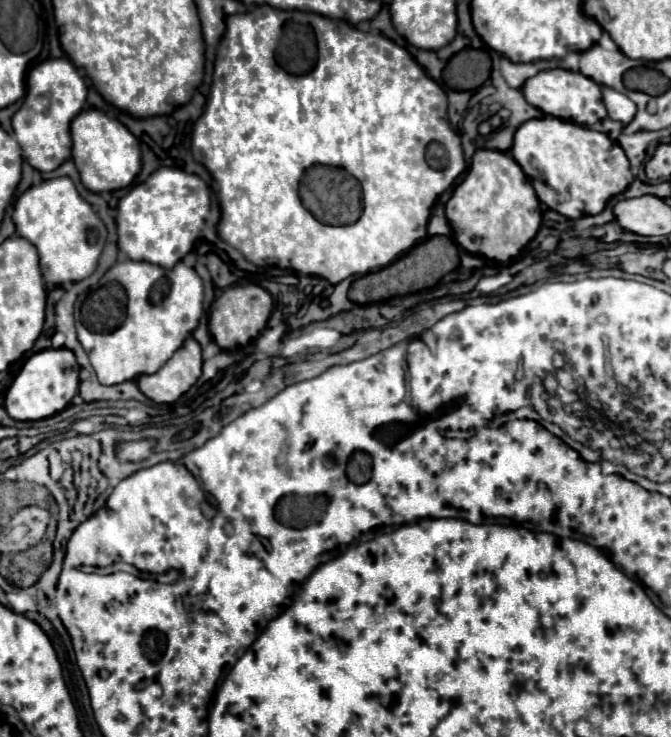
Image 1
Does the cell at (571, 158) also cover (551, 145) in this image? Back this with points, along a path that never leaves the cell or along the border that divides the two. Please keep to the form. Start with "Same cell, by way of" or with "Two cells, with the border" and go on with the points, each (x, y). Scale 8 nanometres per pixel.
Same cell, by way of (563, 153)

